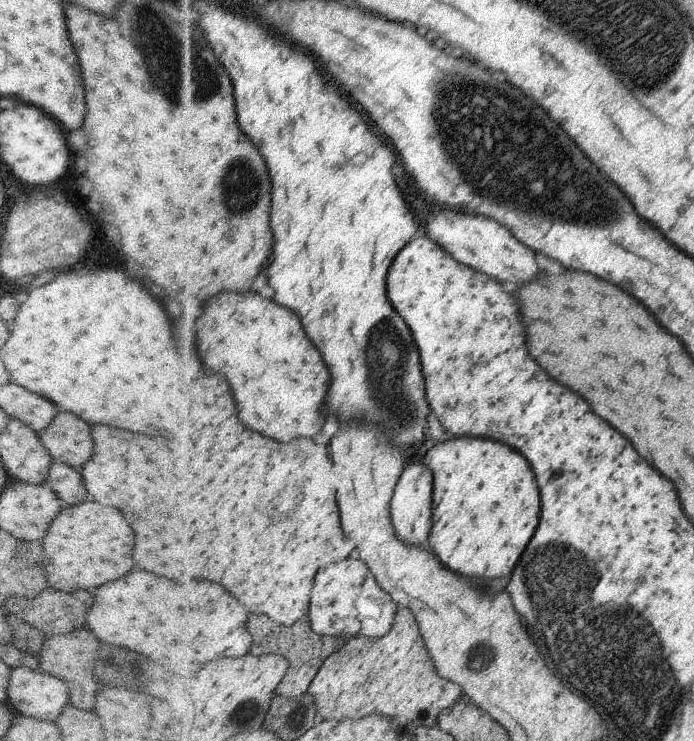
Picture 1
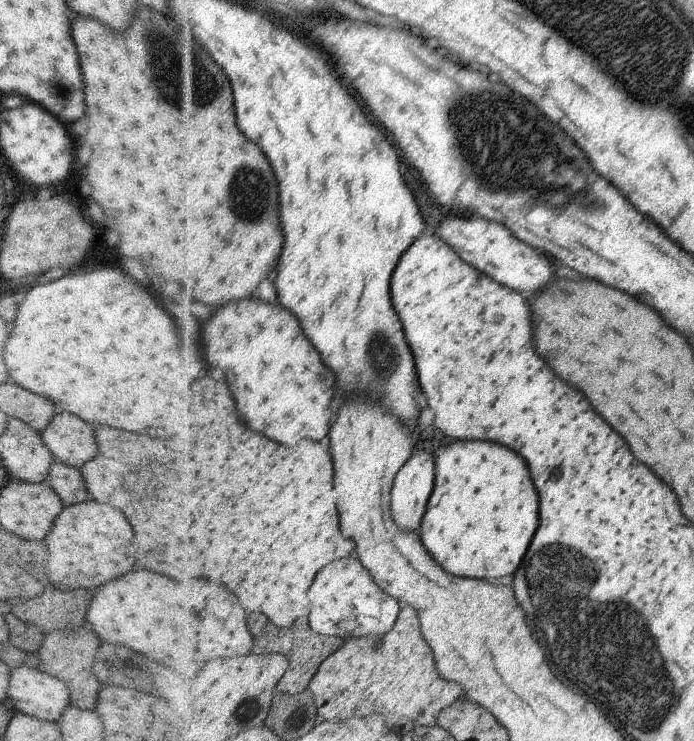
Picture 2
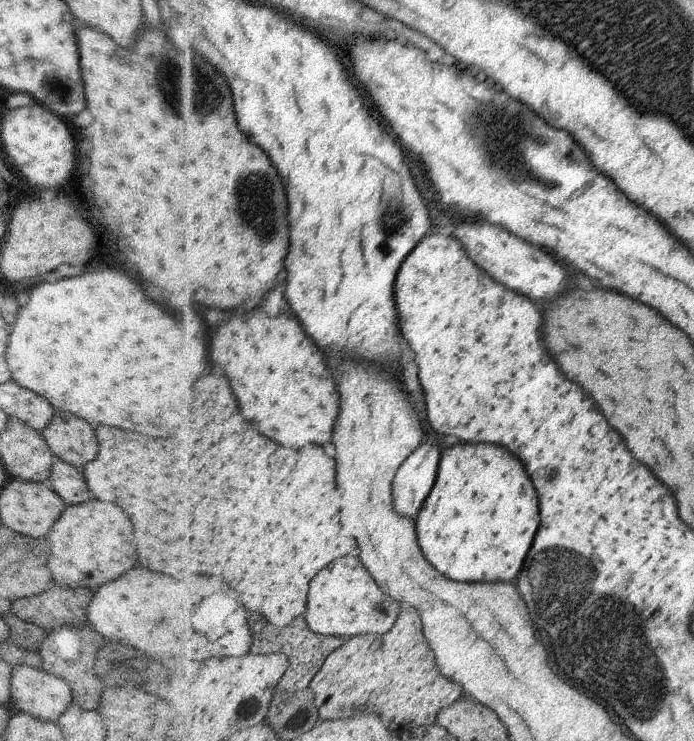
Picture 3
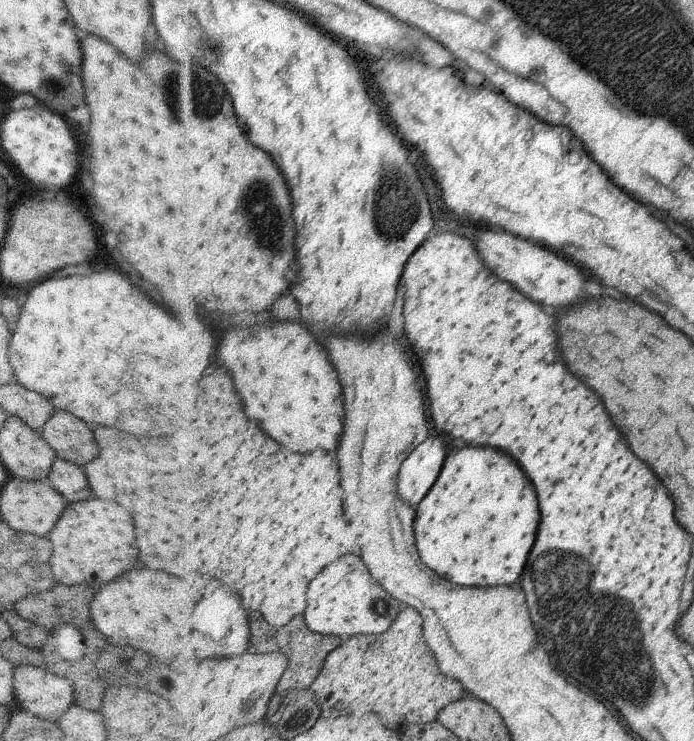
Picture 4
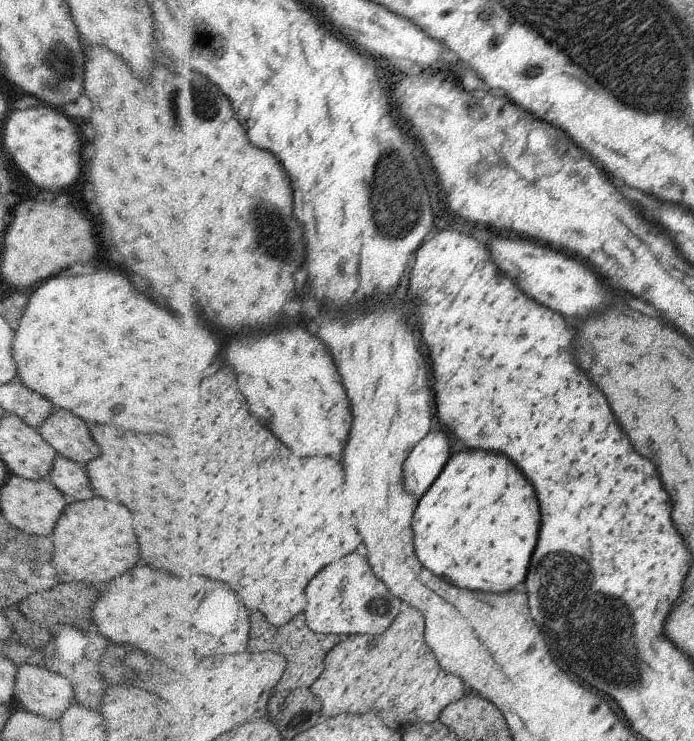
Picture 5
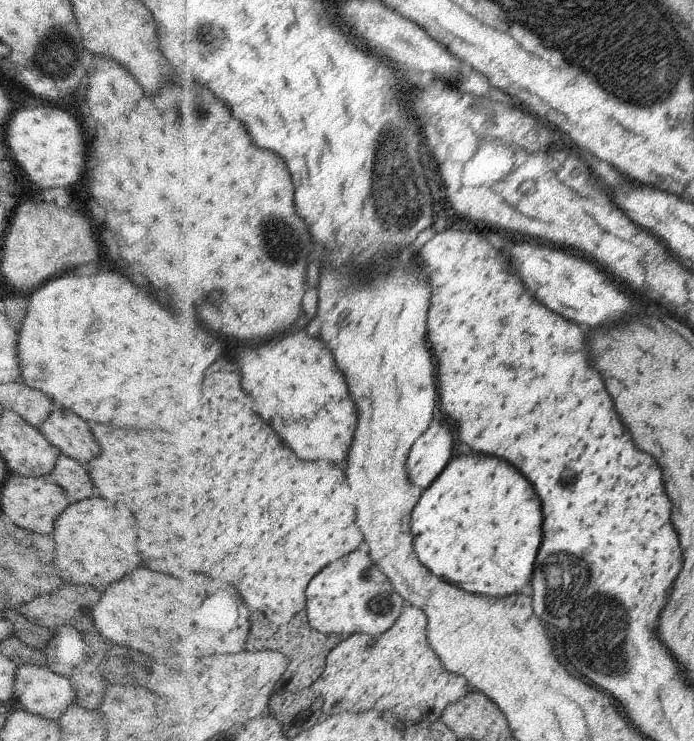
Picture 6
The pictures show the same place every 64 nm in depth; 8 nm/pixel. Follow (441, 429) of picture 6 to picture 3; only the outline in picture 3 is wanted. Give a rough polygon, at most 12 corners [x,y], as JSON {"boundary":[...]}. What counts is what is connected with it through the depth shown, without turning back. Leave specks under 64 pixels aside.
{"boundary":[[436,445],[418,448],[398,472],[396,508],[418,520],[440,470]]}

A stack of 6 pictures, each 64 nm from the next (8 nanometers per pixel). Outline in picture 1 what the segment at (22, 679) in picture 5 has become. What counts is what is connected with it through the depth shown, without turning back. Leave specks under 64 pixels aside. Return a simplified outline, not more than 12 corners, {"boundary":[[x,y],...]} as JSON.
{"boundary":[[12,670],[7,703],[55,722],[69,688],[55,676]]}

